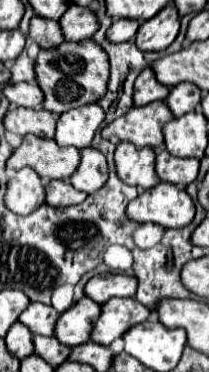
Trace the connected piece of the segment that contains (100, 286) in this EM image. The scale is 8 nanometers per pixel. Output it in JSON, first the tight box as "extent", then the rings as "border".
{"extent":[86,273,138,305],"border":[[[102,273],[88,281],[86,295],[104,305],[112,297],[134,297],[138,289],[138,279],[134,275],[118,275],[118,273]]]}

